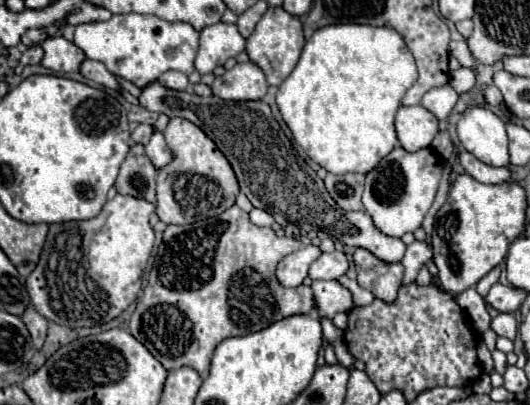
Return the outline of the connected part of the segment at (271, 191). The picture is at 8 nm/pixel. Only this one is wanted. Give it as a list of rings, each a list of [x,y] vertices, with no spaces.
[[[159,82],[145,86],[139,102],[151,112],[163,112],[169,118],[181,116],[199,126],[229,160],[239,180],[241,192],[251,200],[255,208],[265,208],[283,228],[287,224],[295,224],[307,232],[311,228],[321,230],[347,246],[361,246],[385,262],[401,262],[405,254],[405,244],[399,238],[389,238],[381,234],[373,226],[373,220],[367,212],[343,212],[335,204],[335,200],[325,190],[323,180],[293,150],[279,122],[273,118],[269,104],[261,100],[227,102],[219,96],[201,98],[183,90],[169,90]]]

